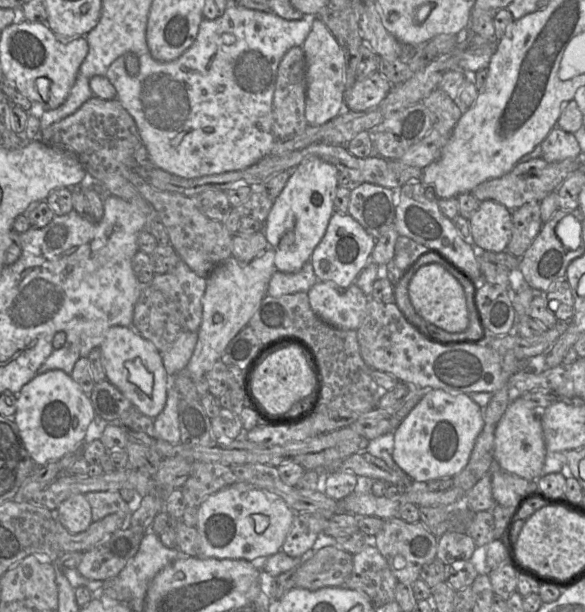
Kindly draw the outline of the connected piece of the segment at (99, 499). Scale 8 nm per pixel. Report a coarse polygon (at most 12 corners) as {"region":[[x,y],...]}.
{"region":[[119,491],[88,492],[92,522],[109,514],[130,527],[132,514]]}

